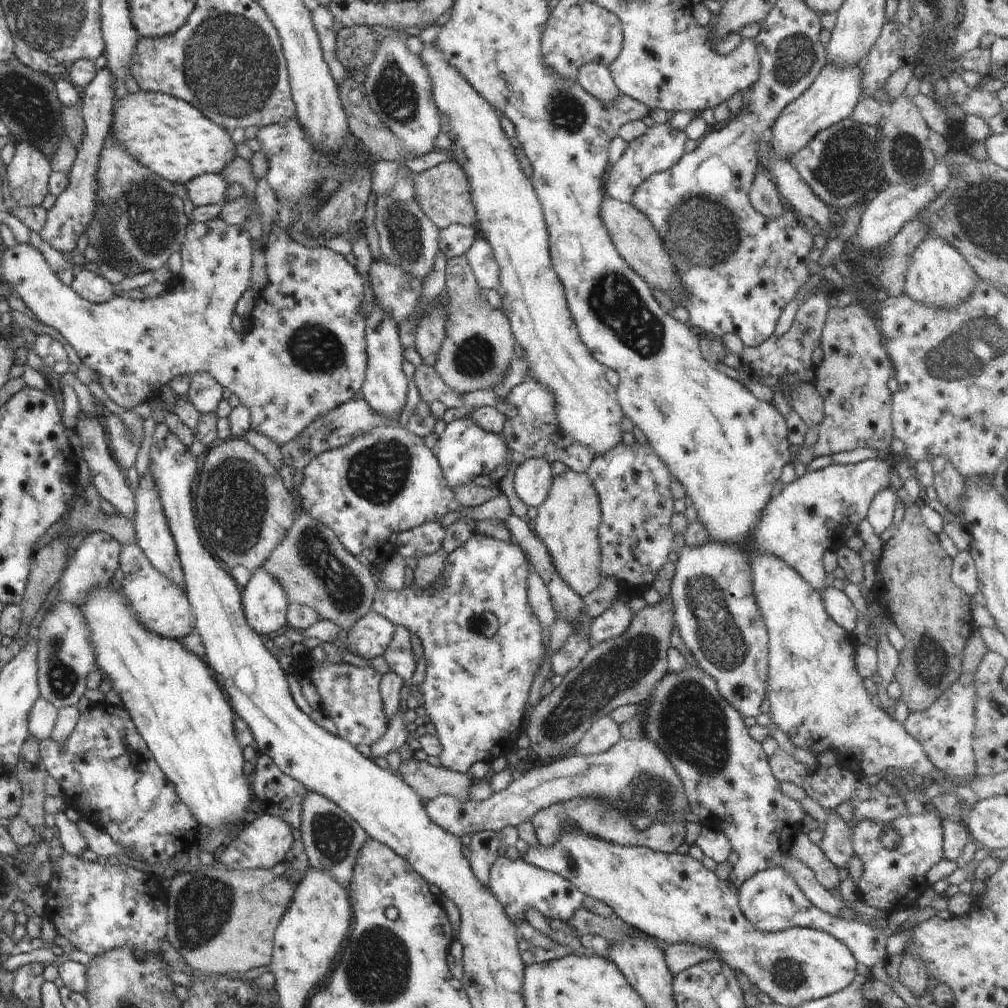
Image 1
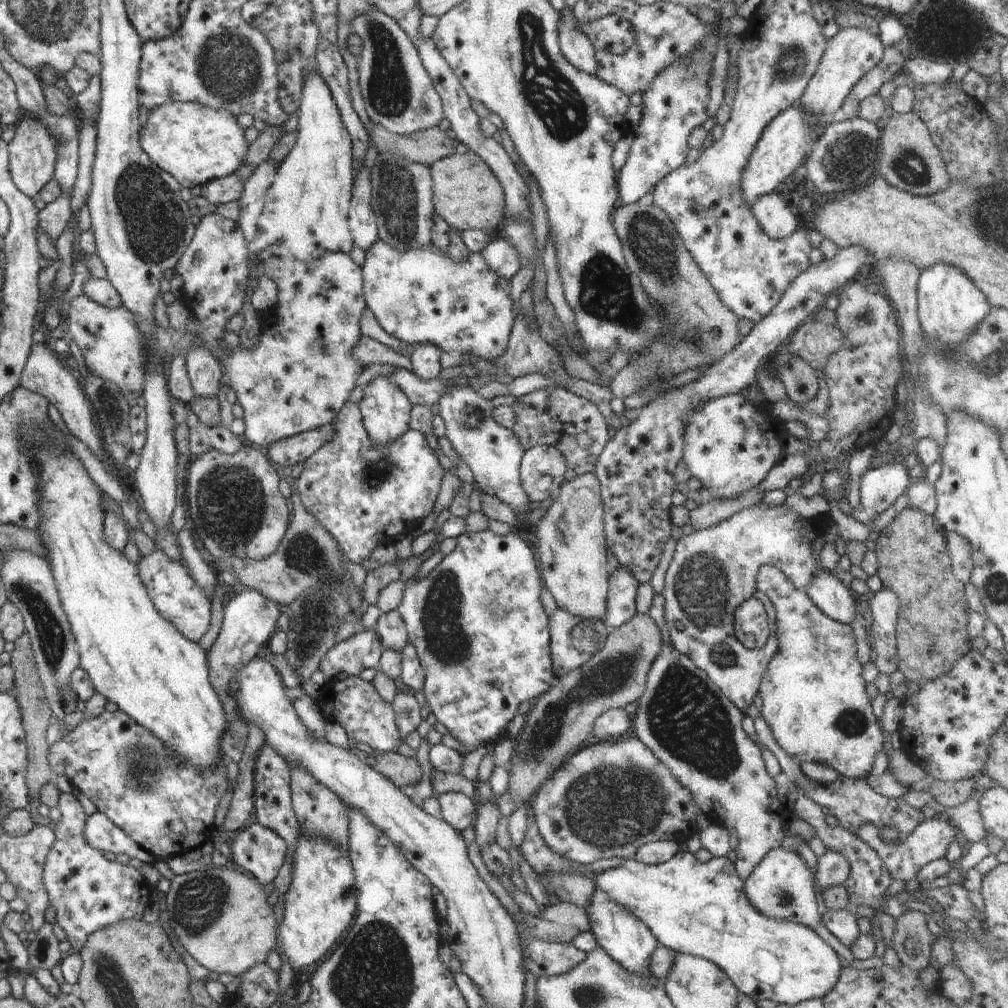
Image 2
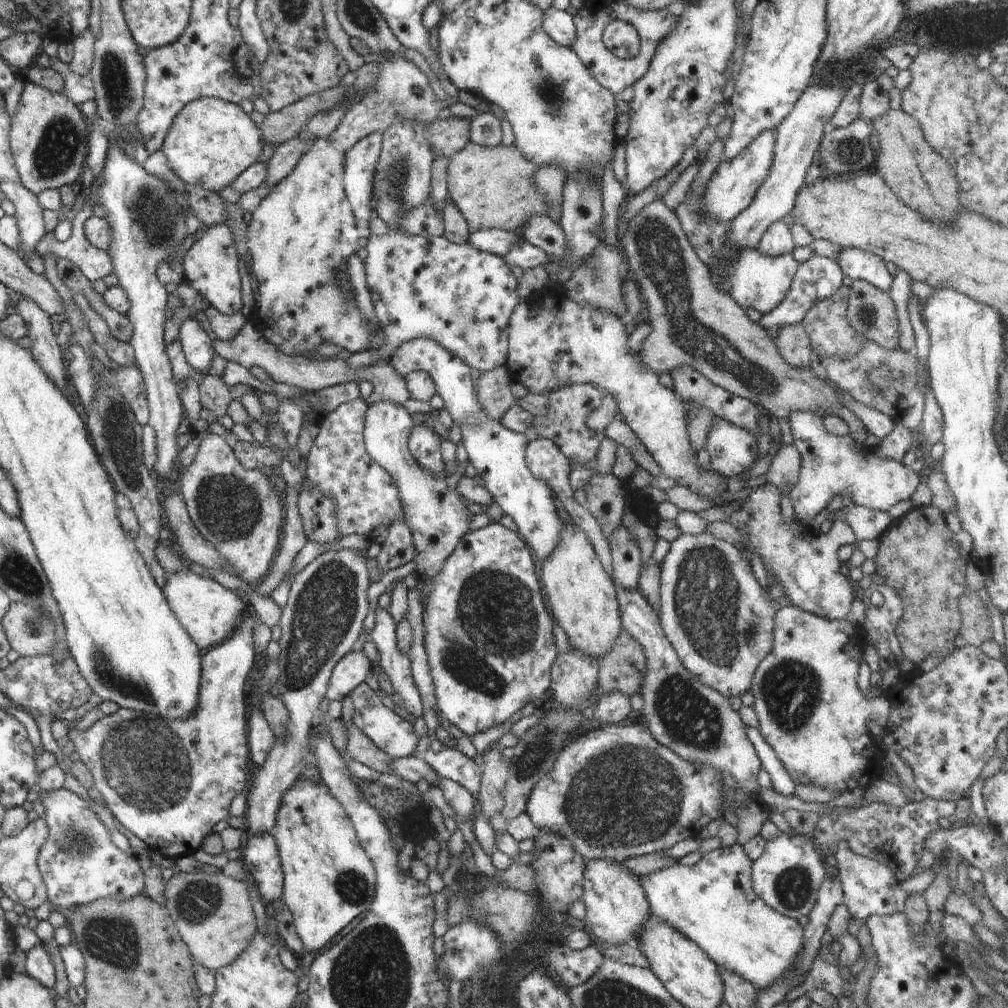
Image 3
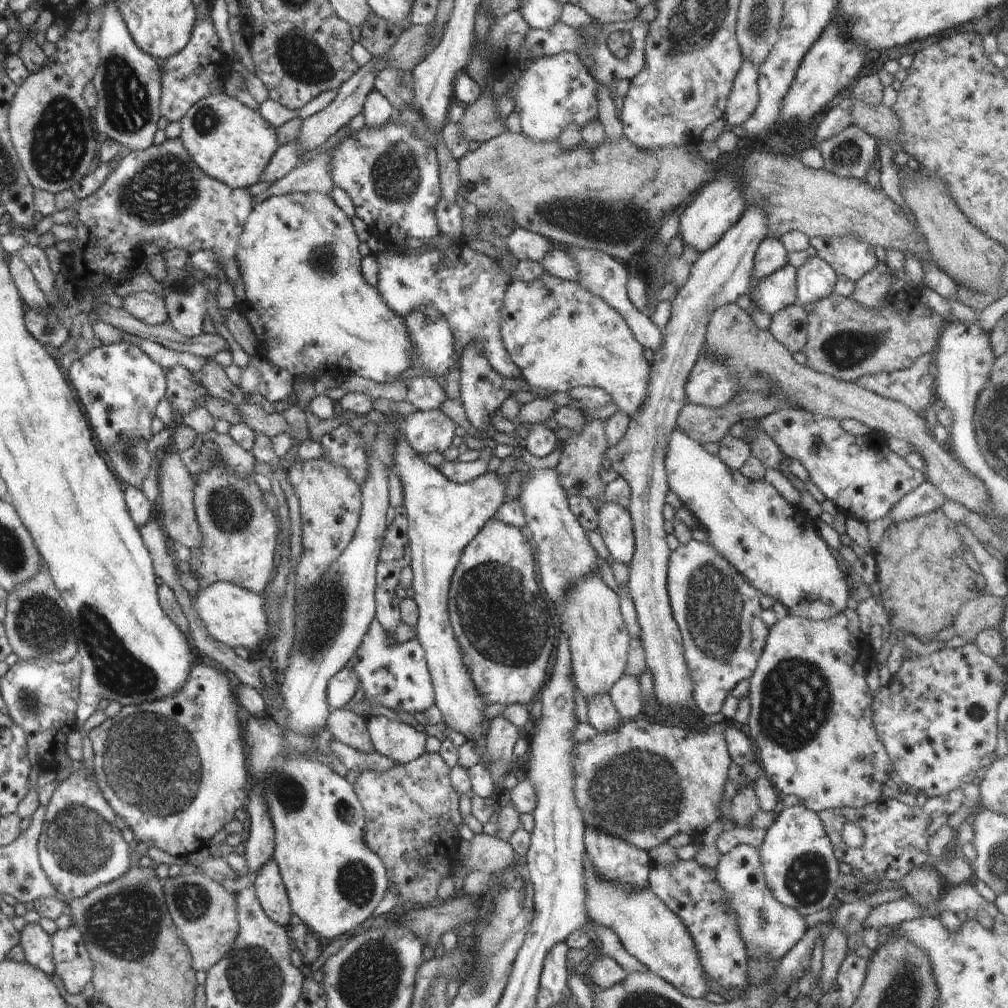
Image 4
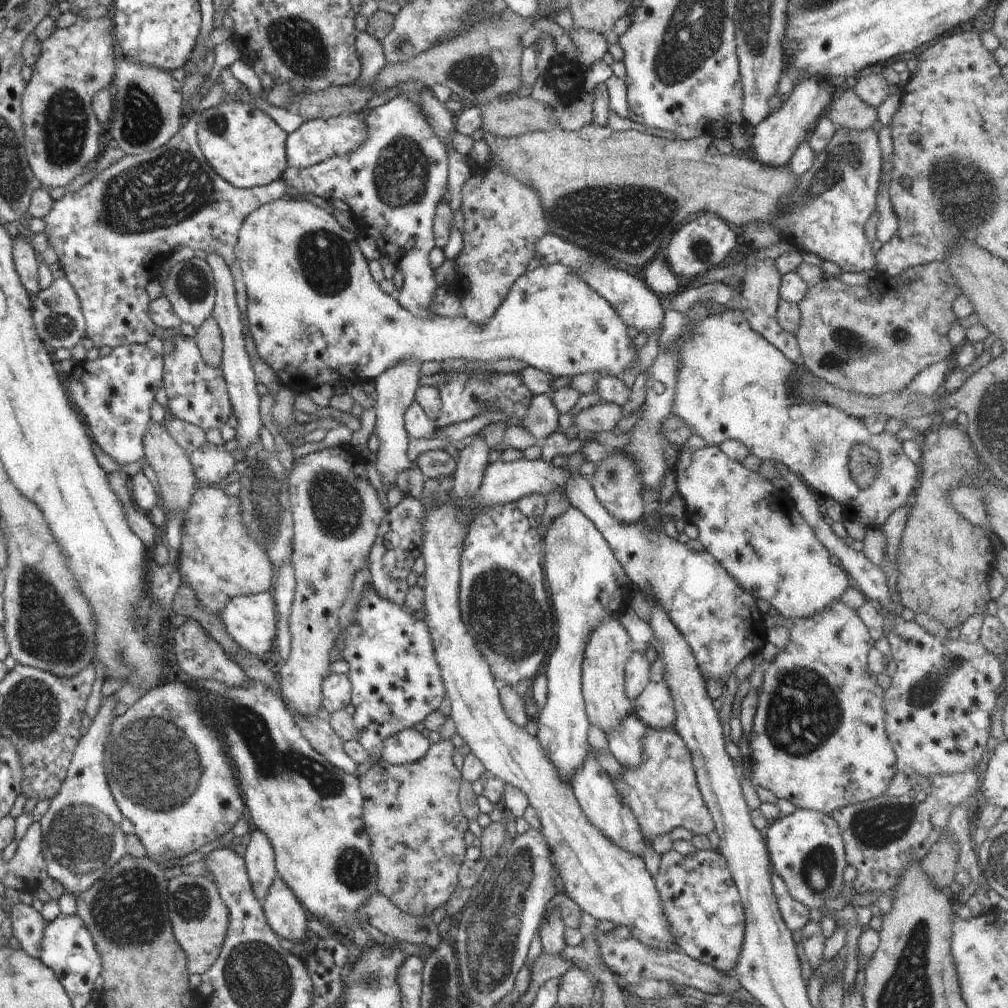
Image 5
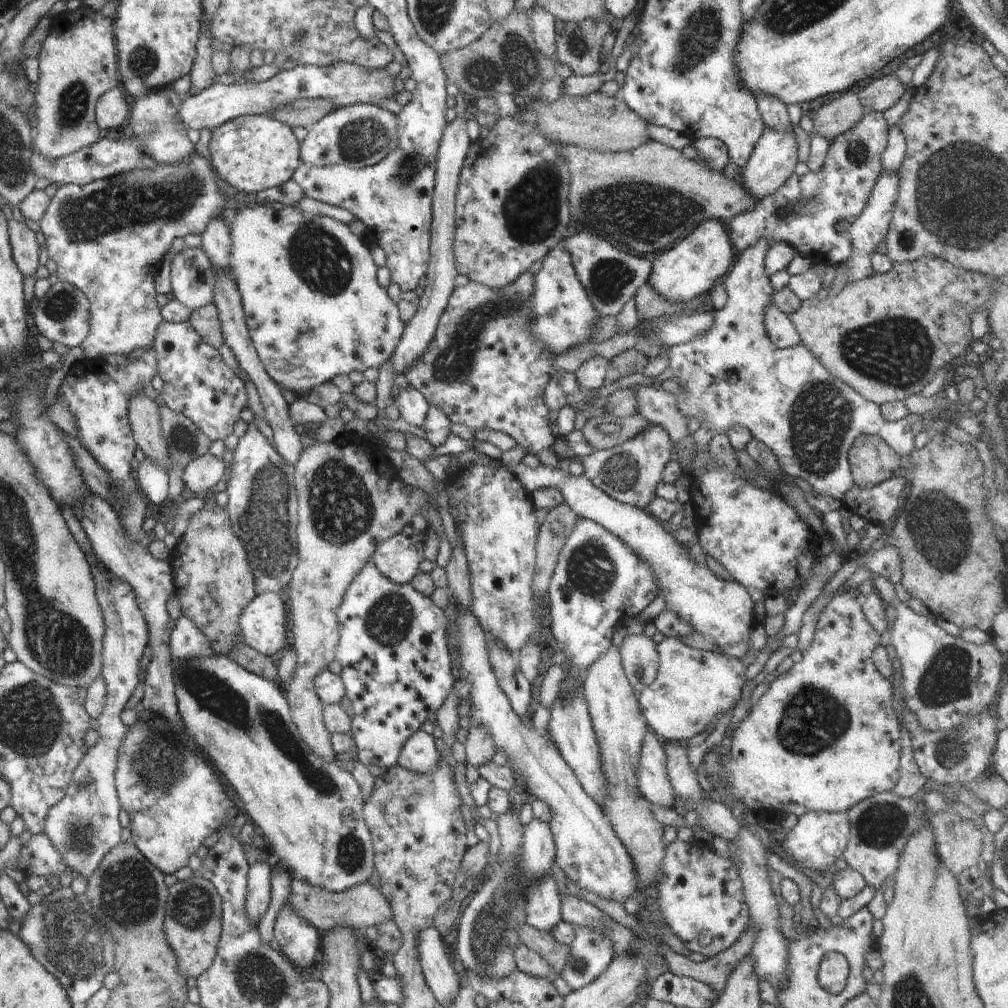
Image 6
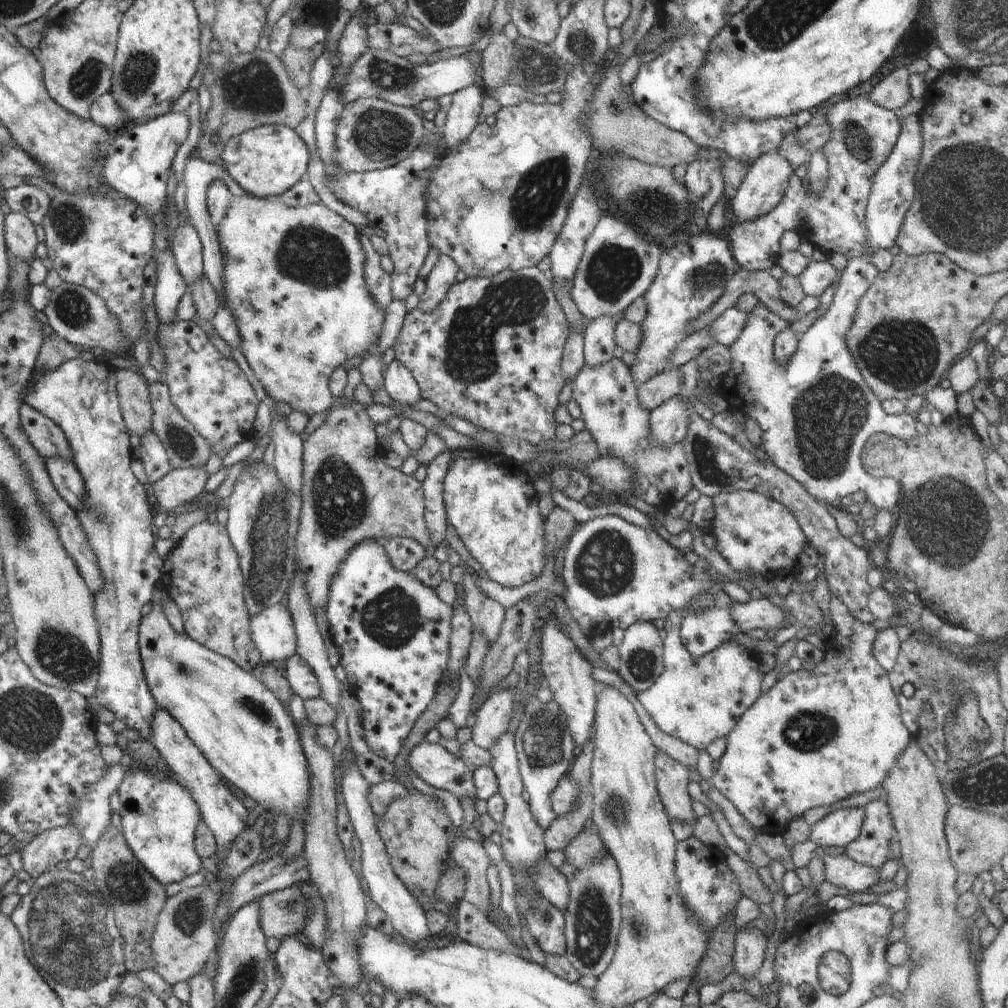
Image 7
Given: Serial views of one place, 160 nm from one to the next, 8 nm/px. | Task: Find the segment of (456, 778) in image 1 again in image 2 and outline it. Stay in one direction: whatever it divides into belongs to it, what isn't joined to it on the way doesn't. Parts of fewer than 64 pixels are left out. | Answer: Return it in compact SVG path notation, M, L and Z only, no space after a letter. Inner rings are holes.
M373 751L373 769L381 777L390 779L399 789L402 786L416 784L422 778L422 769L416 758L405 757L401 753L388 753Z

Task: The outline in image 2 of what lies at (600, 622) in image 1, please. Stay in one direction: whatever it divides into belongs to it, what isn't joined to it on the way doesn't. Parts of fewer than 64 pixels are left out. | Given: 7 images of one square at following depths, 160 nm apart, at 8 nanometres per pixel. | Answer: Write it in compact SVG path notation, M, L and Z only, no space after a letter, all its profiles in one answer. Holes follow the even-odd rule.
M618 567L609 573L607 613L604 624L608 630L628 622L636 613L636 575L626 567Z

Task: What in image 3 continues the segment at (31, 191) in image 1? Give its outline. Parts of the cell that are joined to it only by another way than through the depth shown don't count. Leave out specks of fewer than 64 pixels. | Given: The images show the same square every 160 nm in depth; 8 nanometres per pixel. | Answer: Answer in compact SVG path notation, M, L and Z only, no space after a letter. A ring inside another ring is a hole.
M33 82L25 83L20 95L16 113L11 118L9 143L15 167L23 185L35 195L46 189L59 189L61 186L77 187L86 168L89 126L86 117L62 91L51 91Z

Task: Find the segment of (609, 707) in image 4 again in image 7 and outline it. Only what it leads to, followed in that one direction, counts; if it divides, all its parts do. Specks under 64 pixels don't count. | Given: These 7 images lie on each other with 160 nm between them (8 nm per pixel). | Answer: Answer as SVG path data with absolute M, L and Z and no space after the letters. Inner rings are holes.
M655 752L655 777L662 804L672 820L694 826L693 799L687 791L690 771L664 752Z

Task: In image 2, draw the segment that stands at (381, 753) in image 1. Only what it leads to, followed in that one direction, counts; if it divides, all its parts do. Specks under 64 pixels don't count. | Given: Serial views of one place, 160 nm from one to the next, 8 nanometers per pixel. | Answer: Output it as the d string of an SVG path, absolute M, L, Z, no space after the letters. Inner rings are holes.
M397 688L391 705L395 712L395 721L402 740L413 730L424 728L423 719L420 717L421 705L415 695Z

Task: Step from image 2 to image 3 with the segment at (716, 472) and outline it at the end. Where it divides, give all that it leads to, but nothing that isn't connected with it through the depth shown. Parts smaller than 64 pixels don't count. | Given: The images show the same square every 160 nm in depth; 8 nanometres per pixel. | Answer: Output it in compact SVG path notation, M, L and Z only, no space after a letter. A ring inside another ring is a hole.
M716 417L705 444L710 466L722 476L736 477L758 462L757 440L757 436L750 431Z

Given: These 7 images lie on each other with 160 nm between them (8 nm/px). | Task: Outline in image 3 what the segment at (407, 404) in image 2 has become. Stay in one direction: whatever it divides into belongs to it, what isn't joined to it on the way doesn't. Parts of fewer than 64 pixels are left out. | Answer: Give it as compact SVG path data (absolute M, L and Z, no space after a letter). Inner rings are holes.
M384 401L374 403L363 411L363 419L363 439L367 453L390 474L399 492L405 523L410 529L415 548L413 560L416 568L412 579L420 589L424 607L424 601L431 593L434 577L442 570L460 539L470 531L474 515L467 507L467 499L457 490L450 489L445 477L439 478L436 473L420 466L409 453L409 434L417 419L402 405Z

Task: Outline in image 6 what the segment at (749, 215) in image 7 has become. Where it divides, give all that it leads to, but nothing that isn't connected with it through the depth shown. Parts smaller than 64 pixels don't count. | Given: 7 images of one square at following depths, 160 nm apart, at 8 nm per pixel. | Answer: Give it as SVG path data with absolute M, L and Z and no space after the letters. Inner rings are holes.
M765 126L745 167L738 174L739 181L746 192L759 201L774 194L794 174L798 162L796 137L793 130L790 133L781 133Z

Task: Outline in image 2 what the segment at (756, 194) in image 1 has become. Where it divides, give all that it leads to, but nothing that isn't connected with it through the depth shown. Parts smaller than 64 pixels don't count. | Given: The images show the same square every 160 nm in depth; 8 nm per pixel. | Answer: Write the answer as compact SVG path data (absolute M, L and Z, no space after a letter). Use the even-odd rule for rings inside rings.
M778 192L762 195L751 209L762 230L774 240L788 238L803 223Z

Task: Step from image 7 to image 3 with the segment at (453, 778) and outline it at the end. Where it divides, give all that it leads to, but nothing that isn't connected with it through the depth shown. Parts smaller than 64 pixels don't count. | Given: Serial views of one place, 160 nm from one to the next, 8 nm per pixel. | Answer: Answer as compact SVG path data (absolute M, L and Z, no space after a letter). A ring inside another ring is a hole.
M365 682L359 684L350 694L354 704L352 722L360 729L382 752L392 759L412 757L415 755L419 737L414 733L413 724L388 709L380 699L380 696Z

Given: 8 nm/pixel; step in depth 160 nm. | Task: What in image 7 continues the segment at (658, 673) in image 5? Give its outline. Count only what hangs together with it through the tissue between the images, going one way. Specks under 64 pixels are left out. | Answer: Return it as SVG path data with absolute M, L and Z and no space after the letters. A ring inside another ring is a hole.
M673 610L665 616L666 638L663 640L664 672L653 682L648 690L636 693L640 704L662 732L681 740L696 750L707 750L717 739L726 739L734 730L740 717L760 698L764 674L760 671L759 656L752 654L735 641L728 641L712 652L694 658L680 641L680 624L684 620L683 610Z

